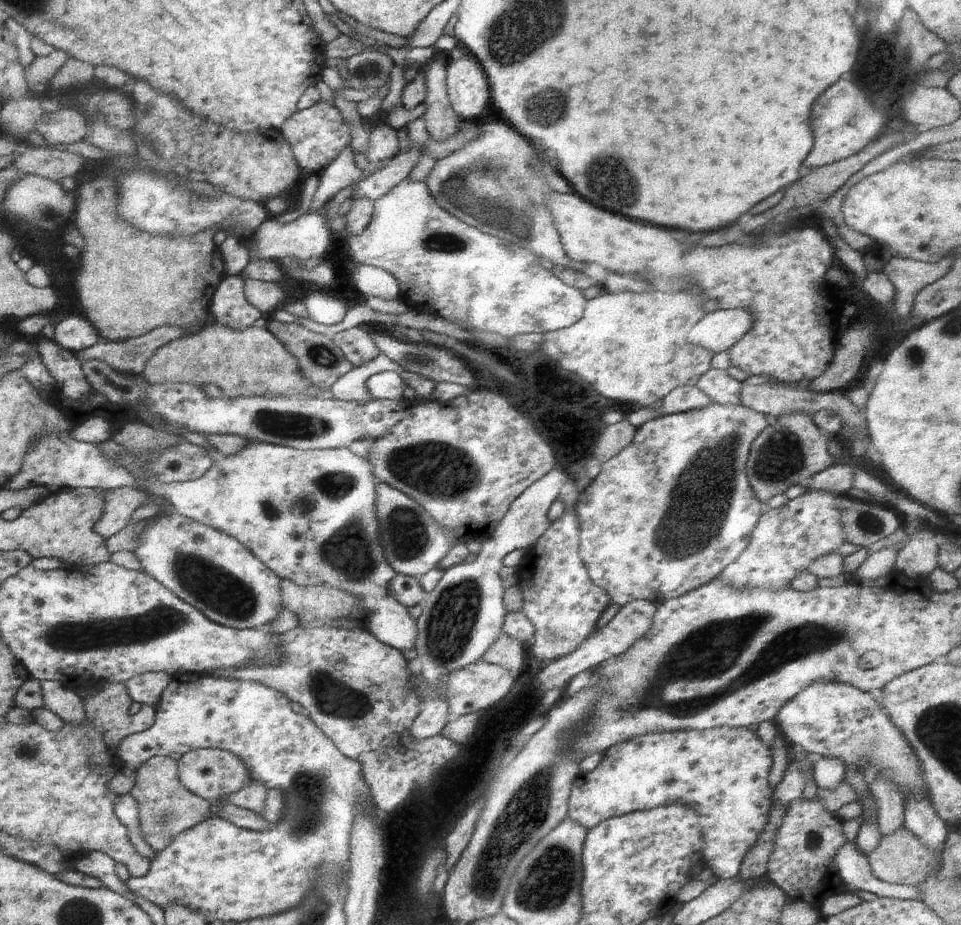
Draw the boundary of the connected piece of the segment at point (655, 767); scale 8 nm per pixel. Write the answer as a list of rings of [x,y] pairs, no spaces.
[[[722,725],[703,731],[686,729],[638,735],[607,748],[594,770],[579,773],[571,788],[567,815],[591,829],[612,817],[682,803],[691,807],[700,817],[706,866],[711,868],[716,879],[733,879],[739,875],[741,862],[769,821],[771,804],[774,802],[774,790],[768,785],[770,768],[770,747],[748,727]]]

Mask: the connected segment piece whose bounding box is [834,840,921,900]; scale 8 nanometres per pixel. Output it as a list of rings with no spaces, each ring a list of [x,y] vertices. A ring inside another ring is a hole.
[[[856,842],[845,845],[835,854],[836,868],[844,886],[873,892],[878,897],[888,897],[891,899],[916,899],[921,893],[915,886],[897,885],[887,883],[876,878],[867,864],[867,856],[861,854],[856,846]]]

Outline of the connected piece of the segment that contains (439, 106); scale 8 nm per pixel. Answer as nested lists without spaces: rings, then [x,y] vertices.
[[[439,52],[435,58],[429,62],[425,72],[425,85],[427,95],[425,102],[429,113],[424,114],[422,118],[426,122],[427,132],[435,141],[446,141],[452,139],[460,130],[462,118],[451,107],[449,96],[447,94],[446,82],[446,52]]]

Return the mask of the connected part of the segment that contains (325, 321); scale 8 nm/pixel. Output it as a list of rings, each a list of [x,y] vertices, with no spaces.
[[[316,292],[305,300],[302,299],[302,302],[310,313],[311,320],[324,326],[338,324],[348,310],[344,302],[335,299],[332,294],[322,292]]]

